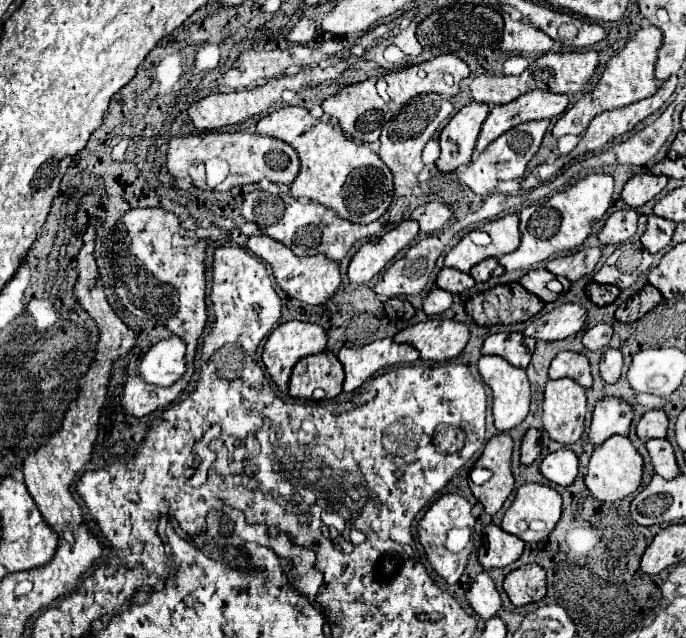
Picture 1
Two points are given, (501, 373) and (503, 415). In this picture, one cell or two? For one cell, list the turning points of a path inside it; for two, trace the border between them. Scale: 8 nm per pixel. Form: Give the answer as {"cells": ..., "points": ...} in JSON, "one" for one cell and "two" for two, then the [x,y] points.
{"cells":"one","points":[[511,394]]}

